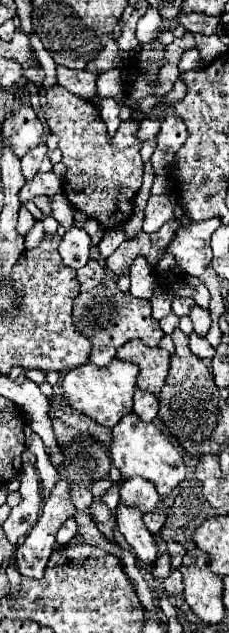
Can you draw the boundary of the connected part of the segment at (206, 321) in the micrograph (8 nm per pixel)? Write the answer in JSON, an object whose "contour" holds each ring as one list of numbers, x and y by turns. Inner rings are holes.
{"contour":[[194,305,192,311,190,311,190,319,194,323,194,331,200,335,200,337,206,337,210,325,212,325,212,319,210,319,210,313,206,313,202,307]]}

